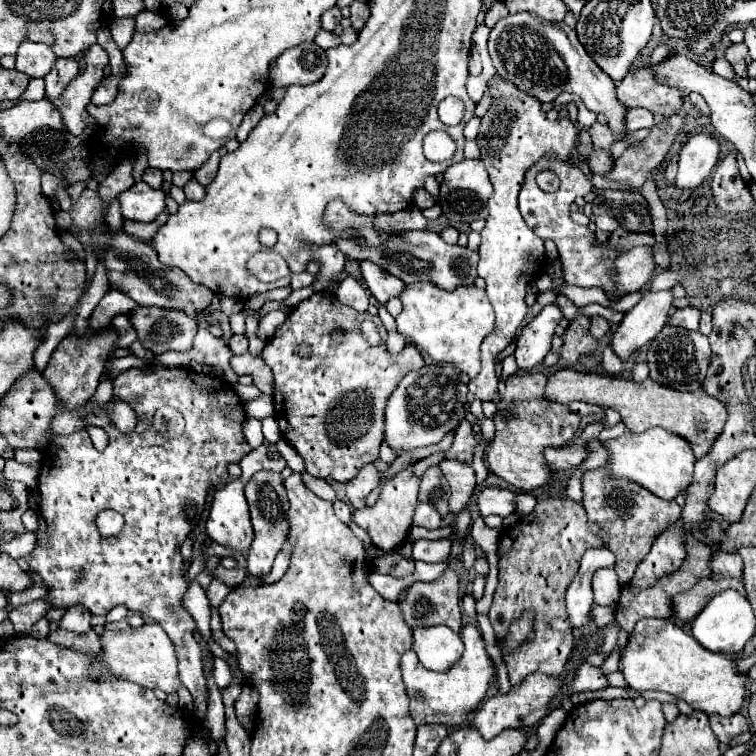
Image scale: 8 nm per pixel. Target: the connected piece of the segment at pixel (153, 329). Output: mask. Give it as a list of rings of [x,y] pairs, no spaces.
[[[139,306],[131,310],[131,322],[141,344],[153,350],[153,354],[161,354],[167,350],[191,350],[193,338],[199,330],[197,320],[183,314],[183,310]]]

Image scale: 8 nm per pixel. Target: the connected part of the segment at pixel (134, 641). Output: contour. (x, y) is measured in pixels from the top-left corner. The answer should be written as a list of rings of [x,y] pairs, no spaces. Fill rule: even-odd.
[[[145,624],[139,630],[127,632],[111,632],[105,630],[101,636],[101,652],[95,656],[89,668],[91,680],[103,680],[103,674],[111,674],[115,678],[123,678],[135,682],[145,688],[161,688],[163,692],[179,690],[179,674],[177,674],[177,658],[169,636],[163,632],[159,624]]]

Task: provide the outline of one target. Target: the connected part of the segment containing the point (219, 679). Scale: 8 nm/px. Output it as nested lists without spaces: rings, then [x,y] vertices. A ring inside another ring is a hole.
[[[215,658],[213,676],[215,676],[215,682],[217,682],[219,688],[225,688],[225,686],[231,684],[231,672],[229,672],[229,666],[223,658]]]

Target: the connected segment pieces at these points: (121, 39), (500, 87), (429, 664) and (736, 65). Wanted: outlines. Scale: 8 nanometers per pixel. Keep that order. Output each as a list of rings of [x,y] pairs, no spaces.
[[[115,18],[111,24],[113,40],[119,46],[127,46],[131,42],[131,36],[133,36],[133,26],[135,26],[135,18]]]
[[[493,76],[487,82],[487,92],[491,94],[493,104],[481,118],[479,136],[475,138],[475,142],[481,150],[481,160],[487,166],[493,194],[487,200],[489,216],[487,226],[481,230],[477,274],[487,282],[485,290],[491,306],[495,308],[497,320],[493,332],[481,344],[481,372],[467,384],[469,390],[477,396],[477,400],[491,400],[497,390],[499,378],[493,370],[495,358],[511,344],[523,320],[527,318],[527,286],[533,282],[535,276],[539,276],[539,270],[545,262],[543,240],[535,236],[535,232],[525,224],[517,208],[517,194],[521,190],[525,172],[535,166],[535,162],[539,162],[539,158],[543,156],[555,156],[563,162],[571,162],[575,140],[579,138],[579,130],[567,116],[557,118],[555,122],[547,120],[541,102],[519,90],[515,84]]]
[[[447,626],[413,630],[413,648],[427,670],[446,672],[463,654],[463,640]]]
[[[731,44],[725,50],[725,58],[731,64],[731,68],[735,70],[735,76],[745,78],[745,56],[747,56],[747,46],[745,44]]]

